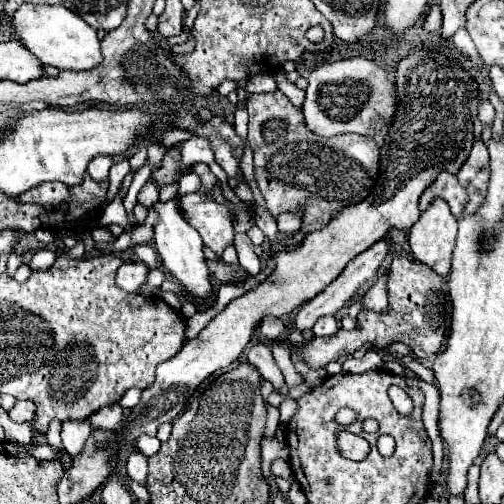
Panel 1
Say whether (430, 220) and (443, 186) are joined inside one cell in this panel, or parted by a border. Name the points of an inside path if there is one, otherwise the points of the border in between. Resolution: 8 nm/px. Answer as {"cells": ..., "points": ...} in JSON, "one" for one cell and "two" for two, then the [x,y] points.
{"cells":"two","points":[[421,211],[425,211],[429,207],[429,204],[435,198],[440,198],[448,204],[448,207],[451,209],[451,212],[458,219]]}

